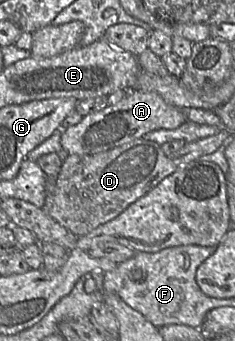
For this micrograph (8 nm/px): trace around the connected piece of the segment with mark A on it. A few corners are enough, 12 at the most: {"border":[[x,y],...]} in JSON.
{"border":[[130,90],[61,135],[93,155],[187,119],[153,91]]}

